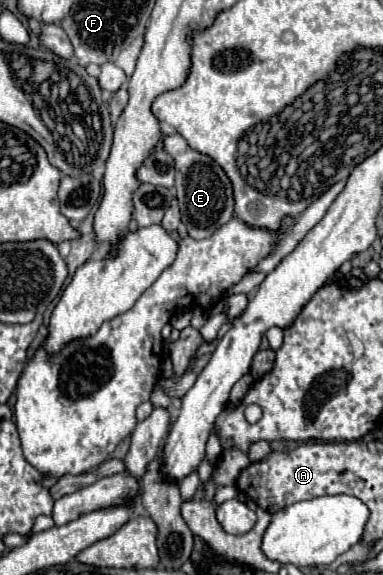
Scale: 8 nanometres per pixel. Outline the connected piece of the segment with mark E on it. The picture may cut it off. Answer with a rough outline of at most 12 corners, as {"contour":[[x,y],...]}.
{"contour":[[180,135],[164,137],[176,161],[188,235],[206,239],[234,217],[230,179]]}

